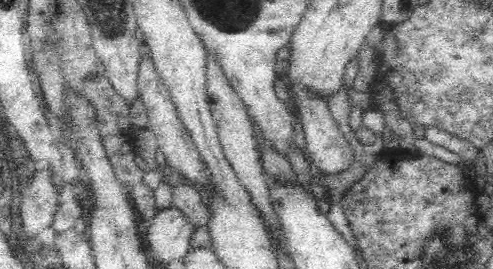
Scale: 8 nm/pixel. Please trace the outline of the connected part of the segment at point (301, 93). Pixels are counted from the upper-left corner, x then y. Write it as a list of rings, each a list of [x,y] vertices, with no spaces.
[[[296,84],[291,89],[291,97],[295,101],[298,117],[301,119],[307,143],[306,156],[311,164],[320,169],[322,173],[332,175],[346,171],[352,166],[352,163],[357,163],[354,150],[352,150],[348,140],[342,135],[336,120],[329,112],[327,101],[314,90],[310,90],[306,86],[300,86],[300,84]]]

